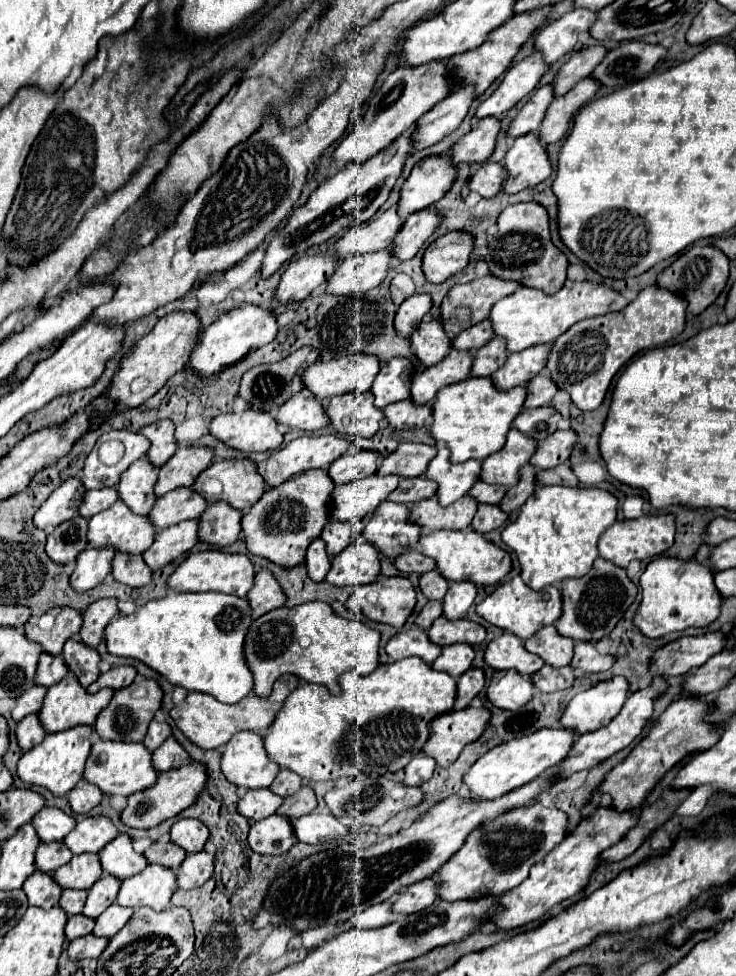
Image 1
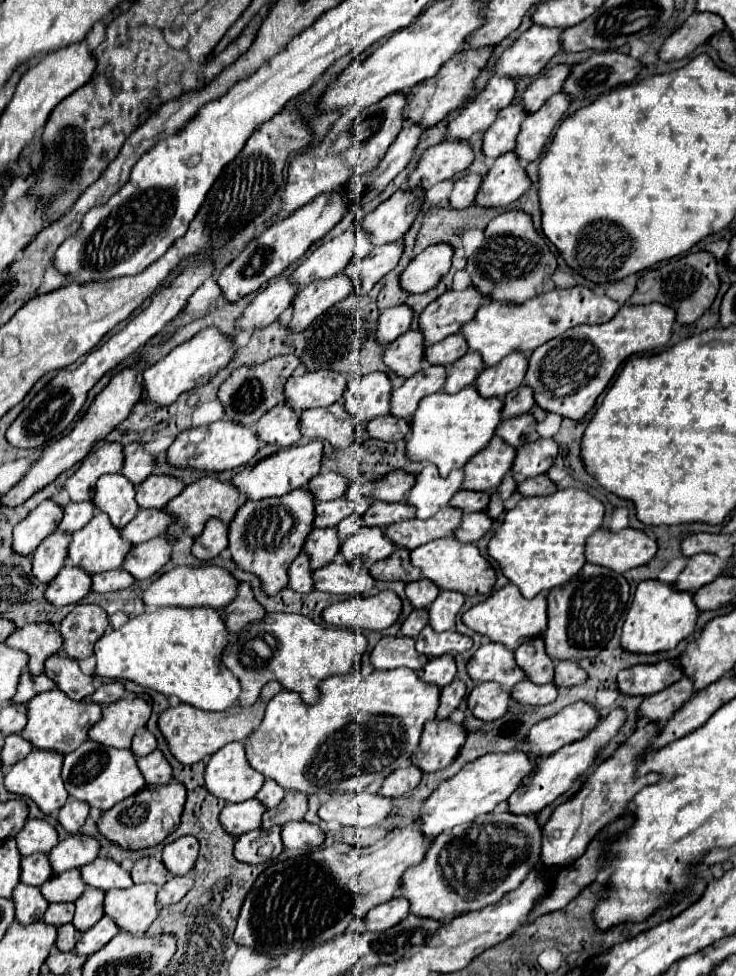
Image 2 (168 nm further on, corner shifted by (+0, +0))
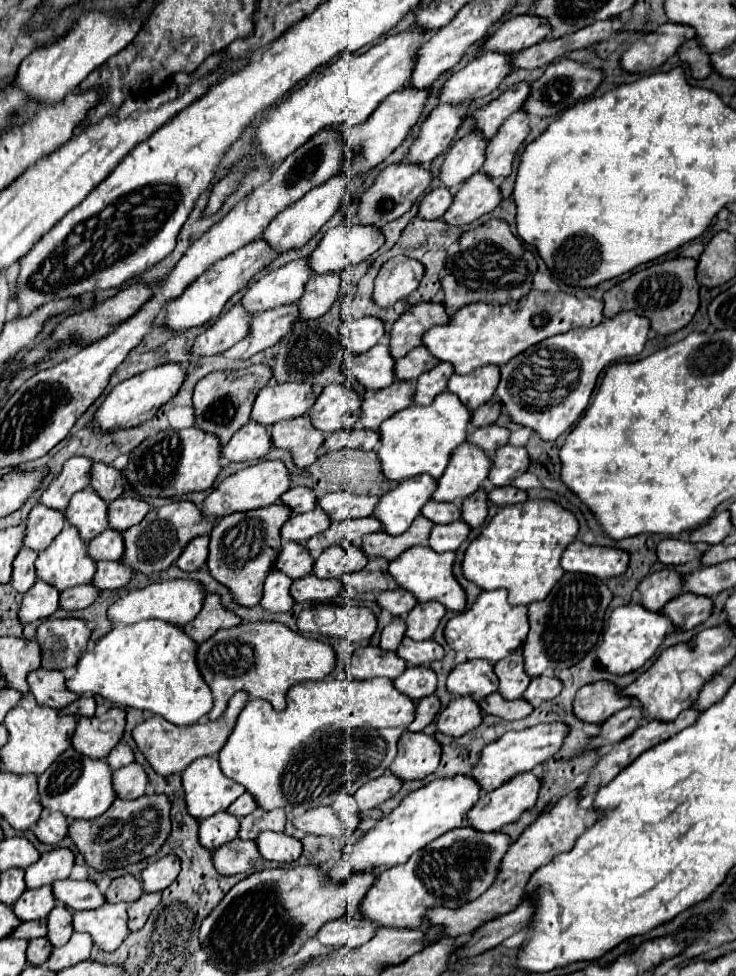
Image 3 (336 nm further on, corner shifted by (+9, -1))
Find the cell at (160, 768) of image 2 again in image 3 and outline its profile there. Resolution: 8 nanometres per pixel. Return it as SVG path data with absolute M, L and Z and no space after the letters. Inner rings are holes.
M136 762L112 774L112 788L118 798L130 798L130 800L140 798L144 794L146 784L148 784L148 778Z

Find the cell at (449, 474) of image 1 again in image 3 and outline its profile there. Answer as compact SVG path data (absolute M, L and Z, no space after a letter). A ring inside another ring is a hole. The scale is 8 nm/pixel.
M428 474L414 476L400 482L394 490L386 492L374 506L374 518L380 520L382 532L394 536L408 530L410 522L420 514L422 506L430 500L436 480Z

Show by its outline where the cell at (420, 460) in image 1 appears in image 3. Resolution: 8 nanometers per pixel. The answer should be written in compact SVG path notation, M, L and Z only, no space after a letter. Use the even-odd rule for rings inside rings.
M332 492L322 496L318 500L318 506L330 516L332 522L340 522L340 520L356 520L356 518L372 516L376 502L378 498L370 498L370 496Z

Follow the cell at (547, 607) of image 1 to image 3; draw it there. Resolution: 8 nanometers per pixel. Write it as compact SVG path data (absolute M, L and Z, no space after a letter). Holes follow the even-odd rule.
M506 590L482 592L472 604L472 608L450 618L444 628L444 638L454 652L464 652L466 660L480 658L488 660L490 664L496 664L498 660L518 650L524 644L526 634L528 634L526 606L510 606L506 602Z

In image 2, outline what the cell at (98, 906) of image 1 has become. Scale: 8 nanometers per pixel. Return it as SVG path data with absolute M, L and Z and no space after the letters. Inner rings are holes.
M87 887L85 893L75 901L75 919L73 925L79 931L87 931L103 917L103 903L105 903L105 891Z

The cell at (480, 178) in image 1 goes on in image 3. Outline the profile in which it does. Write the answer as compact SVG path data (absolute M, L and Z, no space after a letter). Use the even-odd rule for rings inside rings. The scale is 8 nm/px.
M436 188L432 192L428 192L420 204L418 204L418 218L422 220L436 220L436 218L442 218L442 214L448 210L450 206L450 200L452 200L452 194L450 190L442 190L442 188Z

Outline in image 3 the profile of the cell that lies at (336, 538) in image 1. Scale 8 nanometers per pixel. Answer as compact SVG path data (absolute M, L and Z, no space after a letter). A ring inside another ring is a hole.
M282 542L282 550L274 562L274 568L284 572L288 578L298 580L302 576L312 574L312 564L314 560L302 550L302 544L296 542Z

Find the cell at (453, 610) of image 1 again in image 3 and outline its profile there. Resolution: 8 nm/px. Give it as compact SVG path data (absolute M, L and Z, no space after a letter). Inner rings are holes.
M416 604L406 616L406 636L414 640L430 640L446 608L442 604Z

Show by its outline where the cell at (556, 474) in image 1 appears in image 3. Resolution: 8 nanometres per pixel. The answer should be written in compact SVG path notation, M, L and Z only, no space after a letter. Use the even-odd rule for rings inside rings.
M502 486L502 488L492 488L488 492L488 502L496 506L508 506L508 504L520 504L526 500L526 492L518 490L514 486Z

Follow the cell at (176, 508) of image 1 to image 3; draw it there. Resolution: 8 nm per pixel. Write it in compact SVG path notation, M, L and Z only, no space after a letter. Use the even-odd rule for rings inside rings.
M104 530L96 538L88 542L88 556L94 562L102 560L118 560L122 556L122 534L116 530Z

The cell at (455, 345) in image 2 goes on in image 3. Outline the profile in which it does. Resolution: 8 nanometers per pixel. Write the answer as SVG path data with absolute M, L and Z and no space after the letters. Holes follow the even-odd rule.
M418 346L414 350L410 350L406 356L402 356L400 360L396 360L394 366L394 378L402 380L402 382L414 382L422 372L432 370L438 362L434 362L434 358L430 358L430 354L426 354L426 348Z

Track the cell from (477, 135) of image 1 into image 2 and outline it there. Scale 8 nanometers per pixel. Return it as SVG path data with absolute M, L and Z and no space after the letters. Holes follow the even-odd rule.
M443 141L429 147L417 163L417 169L409 175L409 187L431 189L435 183L453 179L453 175L465 171L475 159L475 151L469 141Z

